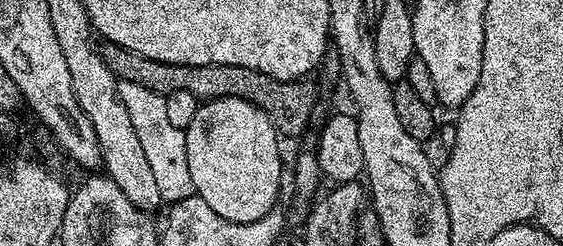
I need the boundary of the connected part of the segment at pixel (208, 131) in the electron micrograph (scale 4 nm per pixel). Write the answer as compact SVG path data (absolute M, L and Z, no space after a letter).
M227 96L226 98L216 98L210 102L202 102L195 112L195 120L191 120L191 124L185 130L185 143L187 144L187 169L191 171L191 184L193 185L194 195L203 200L207 200L207 208L211 208L211 212L215 212L219 216L223 216L223 220L234 222L240 226L246 226L249 222L259 220L263 216L267 216L278 205L277 193L281 190L281 142L277 129L271 124L271 120L267 116L267 112L263 112L255 104L251 104L242 98L235 96Z

